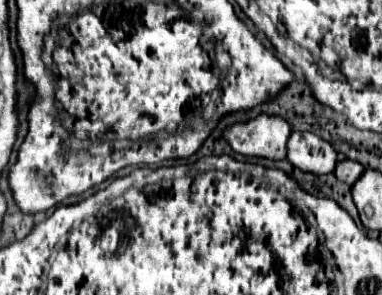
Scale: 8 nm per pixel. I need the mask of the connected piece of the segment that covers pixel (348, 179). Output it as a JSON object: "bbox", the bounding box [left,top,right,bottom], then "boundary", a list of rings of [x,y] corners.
{"bbox":[334,159,364,187],"boundary":[[[346,159],[346,161],[340,161],[340,163],[336,165],[334,175],[336,175],[338,179],[342,179],[346,185],[352,187],[352,185],[358,181],[358,177],[362,175],[362,171],[364,171],[364,167],[362,167],[360,163]]]}

